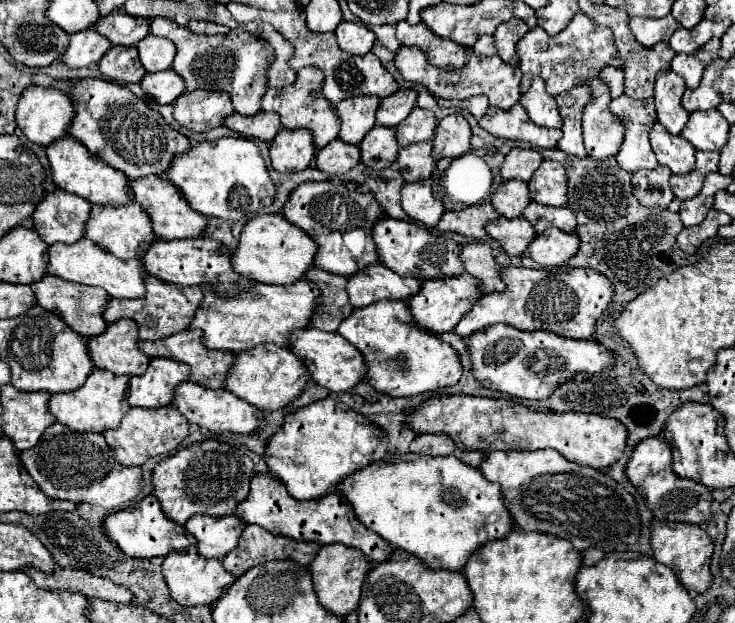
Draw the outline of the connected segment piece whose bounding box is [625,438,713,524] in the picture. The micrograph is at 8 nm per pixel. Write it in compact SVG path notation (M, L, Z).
M665 438L641 440L633 450L633 456L627 464L627 478L633 482L639 494L649 494L649 508L657 520L685 522L685 524L705 524L709 522L709 502L713 502L711 490L693 480L681 480L671 468L671 446Z

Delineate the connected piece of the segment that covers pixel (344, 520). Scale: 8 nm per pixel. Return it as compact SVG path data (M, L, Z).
M269 472L253 476L251 492L249 492L247 500L243 500L237 506L235 514L245 524L257 524L273 534L281 534L281 536L287 536L293 540L309 540L309 542L317 542L317 544L341 542L345 546L353 546L353 548L361 550L375 564L387 562L389 556L393 554L393 546L389 546L373 530L365 528L361 524L361 520L355 516L351 504L339 492L321 496L317 500L295 500L293 496L289 496L285 484L277 476L271 476Z

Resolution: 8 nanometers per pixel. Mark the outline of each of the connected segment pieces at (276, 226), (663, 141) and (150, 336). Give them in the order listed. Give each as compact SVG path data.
M267 214L249 220L241 232L241 242L233 254L233 268L263 284L291 286L313 268L317 244L301 228L287 222L281 214Z
M659 122L649 132L651 148L661 166L667 166L673 174L689 174L695 168L695 148L689 148L681 136L669 134Z
M149 276L145 280L145 288L147 294L143 298L137 300L109 300L103 318L113 324L121 318L129 318L135 320L139 326L139 338L141 340L161 340L167 336L173 336L181 330L187 330L201 300L203 300L203 292L199 286L177 286L177 284L169 284L163 282L159 278Z

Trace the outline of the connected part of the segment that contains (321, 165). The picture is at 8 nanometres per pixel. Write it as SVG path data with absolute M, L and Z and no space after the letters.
M337 138L329 146L319 150L315 160L317 160L317 168L321 172L345 174L361 160L361 152L359 152L359 146L347 144L347 142Z

